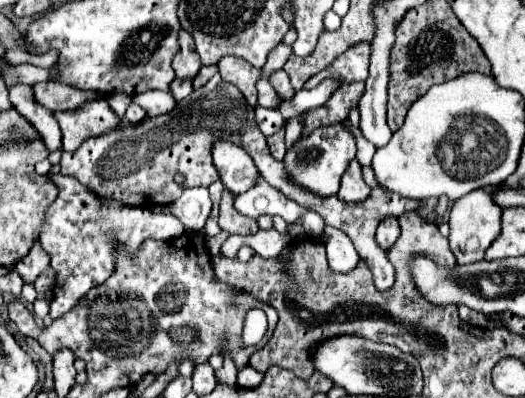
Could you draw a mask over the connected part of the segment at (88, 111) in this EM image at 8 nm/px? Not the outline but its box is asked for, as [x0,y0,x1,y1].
[54,99,120,151]

